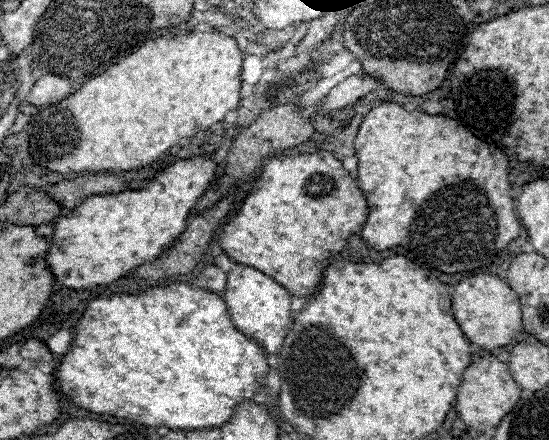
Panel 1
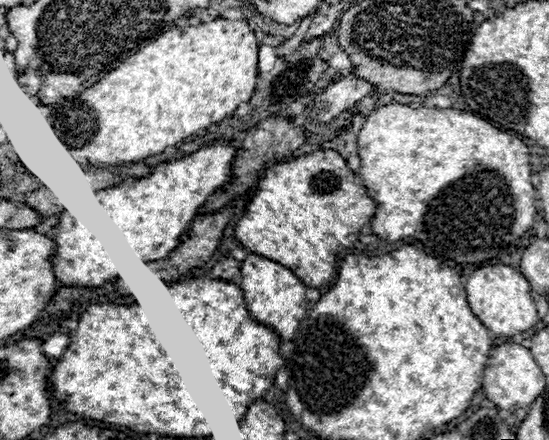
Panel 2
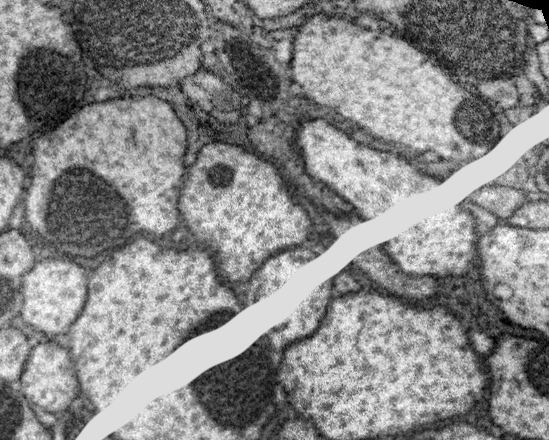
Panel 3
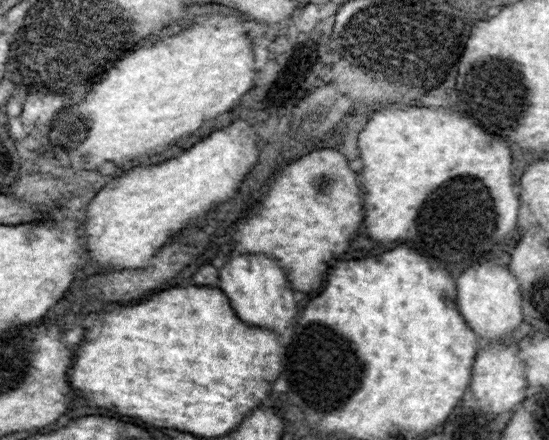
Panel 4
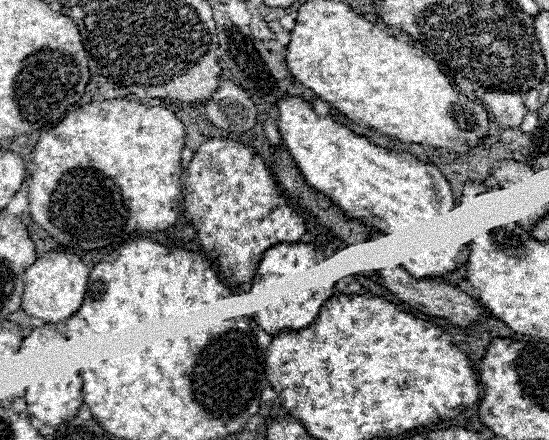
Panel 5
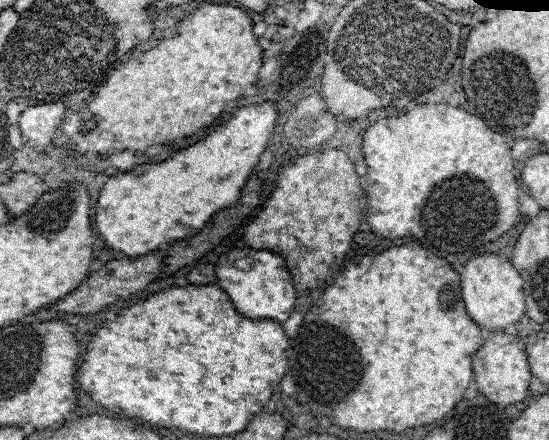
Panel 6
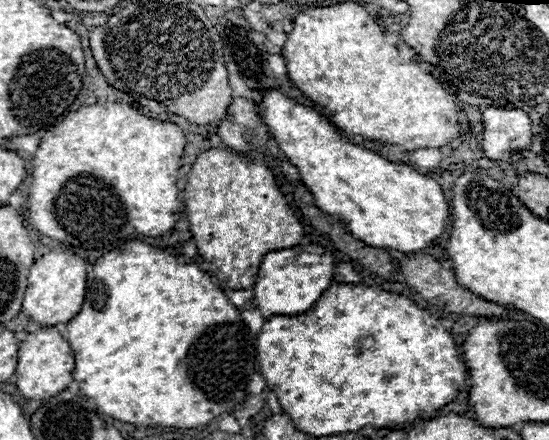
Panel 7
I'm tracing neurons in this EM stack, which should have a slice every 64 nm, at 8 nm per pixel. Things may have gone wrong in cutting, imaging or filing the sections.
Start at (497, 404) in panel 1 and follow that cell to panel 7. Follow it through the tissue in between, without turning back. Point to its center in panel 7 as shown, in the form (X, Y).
(45, 364)

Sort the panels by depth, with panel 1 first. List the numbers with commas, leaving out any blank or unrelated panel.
1, 2, 3, 4, 5, 6, 7

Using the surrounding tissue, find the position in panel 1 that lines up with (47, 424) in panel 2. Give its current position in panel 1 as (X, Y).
(59, 418)

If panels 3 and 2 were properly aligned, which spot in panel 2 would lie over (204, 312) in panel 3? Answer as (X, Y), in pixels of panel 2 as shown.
(346, 319)

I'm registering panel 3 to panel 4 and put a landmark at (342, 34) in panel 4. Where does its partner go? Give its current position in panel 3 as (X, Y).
(198, 23)

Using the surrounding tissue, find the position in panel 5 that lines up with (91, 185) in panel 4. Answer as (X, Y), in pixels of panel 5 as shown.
(453, 172)

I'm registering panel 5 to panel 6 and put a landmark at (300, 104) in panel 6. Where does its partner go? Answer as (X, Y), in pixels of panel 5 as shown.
(245, 95)

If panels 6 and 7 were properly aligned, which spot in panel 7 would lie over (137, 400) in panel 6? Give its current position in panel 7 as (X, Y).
(411, 400)

